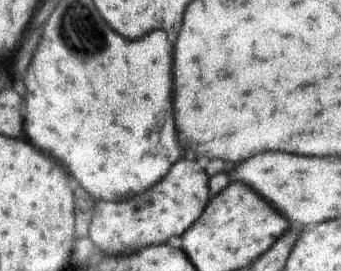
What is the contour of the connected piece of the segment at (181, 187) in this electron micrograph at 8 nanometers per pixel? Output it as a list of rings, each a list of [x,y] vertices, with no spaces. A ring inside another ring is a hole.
[[[181,159],[163,179],[138,196],[117,203],[96,200],[88,236],[97,254],[129,255],[141,247],[167,244],[173,235],[182,236],[199,219],[210,201],[208,181],[209,176],[200,160]]]

